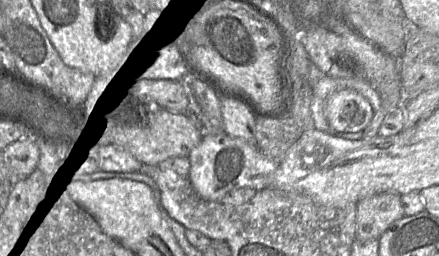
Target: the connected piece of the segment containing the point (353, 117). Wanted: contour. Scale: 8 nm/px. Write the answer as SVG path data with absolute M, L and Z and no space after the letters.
M343 89L331 94L325 104L325 116L338 132L362 132L371 122L374 111L359 92Z

